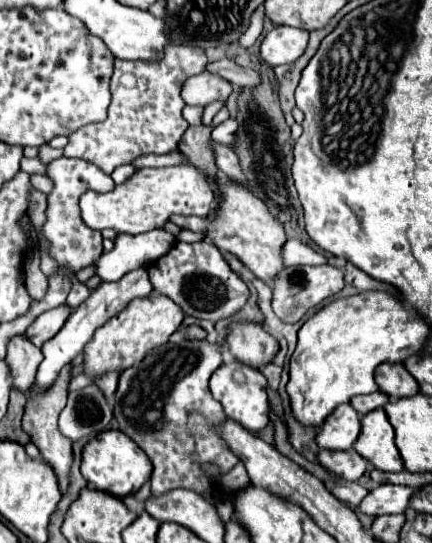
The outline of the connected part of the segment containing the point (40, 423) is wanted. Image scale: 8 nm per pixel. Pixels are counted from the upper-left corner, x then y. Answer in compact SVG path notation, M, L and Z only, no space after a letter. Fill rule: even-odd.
M66 365L60 373L60 377L56 379L56 385L52 385L46 395L42 395L40 399L30 399L32 393L28 393L28 405L26 405L26 413L22 419L22 429L30 435L30 441L40 449L40 457L52 465L56 477L58 477L58 485L62 495L68 493L68 479L70 479L70 465L72 465L72 441L68 441L60 431L58 431L58 415L66 405L66 387L70 381L70 365Z

